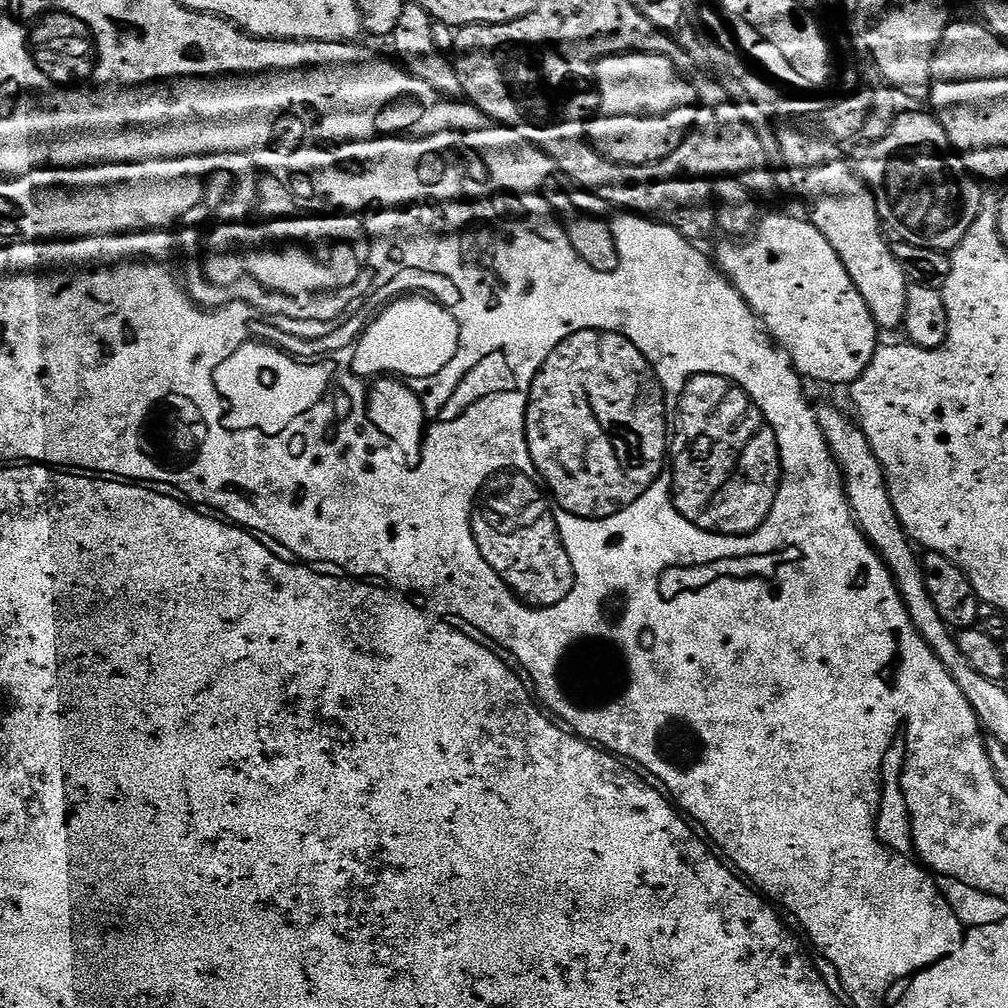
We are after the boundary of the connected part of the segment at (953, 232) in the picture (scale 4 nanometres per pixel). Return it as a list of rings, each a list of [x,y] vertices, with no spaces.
[[[901,111],[886,138],[871,141],[864,146],[868,148],[857,150],[854,171],[872,191],[881,225],[891,235],[893,232],[897,241],[910,246],[922,246],[951,253],[952,249],[957,248],[962,242],[962,238],[966,238],[970,226],[974,226],[984,206],[986,193],[980,189],[981,181],[965,168],[964,161],[954,151],[950,138],[939,120],[935,115],[925,112]]]

